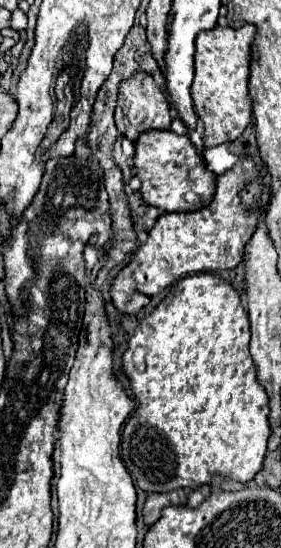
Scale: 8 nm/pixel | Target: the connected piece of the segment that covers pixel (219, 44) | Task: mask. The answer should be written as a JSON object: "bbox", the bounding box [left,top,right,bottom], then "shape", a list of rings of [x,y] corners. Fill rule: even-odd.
{"bbox":[192,25,256,147],"shape":[[[244,25],[240,29],[214,27],[210,31],[202,31],[196,37],[196,55],[194,55],[196,75],[192,83],[192,101],[198,119],[204,121],[204,145],[208,147],[238,139],[252,121],[254,101],[250,97],[248,73],[252,61],[254,35],[256,27]]]}

